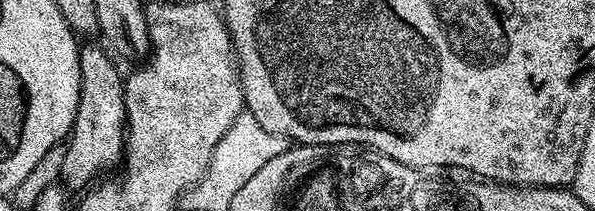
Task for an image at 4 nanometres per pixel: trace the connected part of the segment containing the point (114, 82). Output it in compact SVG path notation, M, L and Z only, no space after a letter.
M94 41L87 43L90 43L87 47L85 44L79 46L78 49L80 101L78 102L77 117L74 119L74 129L68 139L61 177L61 182L67 188L82 186L85 188L87 185L93 184L99 178L97 175L101 171L108 170L113 163L121 164L124 159L126 137L124 75L123 72L118 72L117 65L110 60L111 52L105 46L97 47Z

